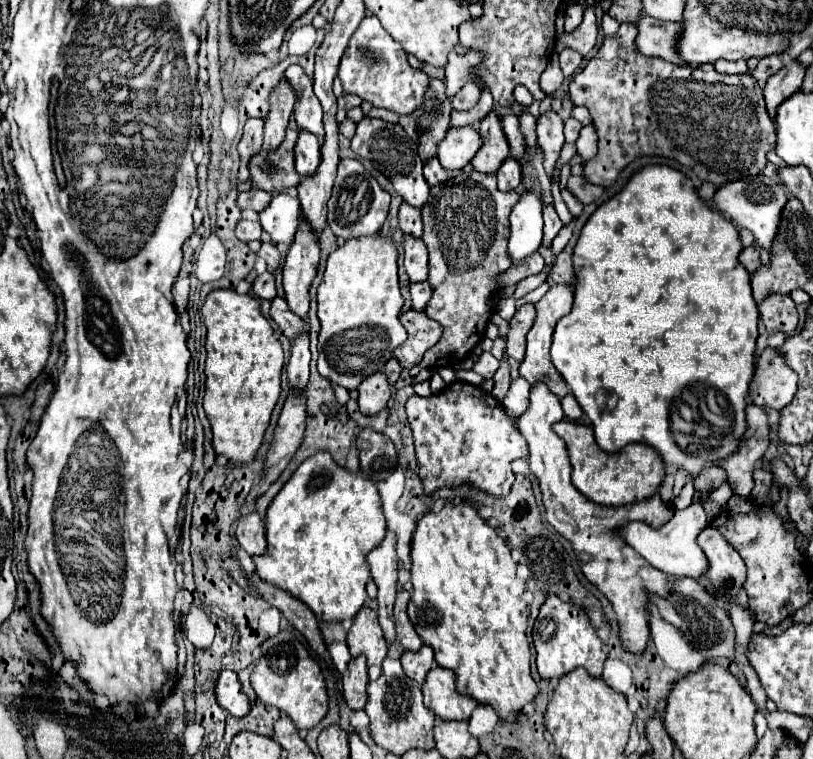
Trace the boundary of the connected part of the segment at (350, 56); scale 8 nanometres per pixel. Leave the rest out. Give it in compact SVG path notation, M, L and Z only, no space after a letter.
M364 18L360 22L340 60L338 76L342 80L344 92L358 94L362 100L368 100L374 106L392 110L396 114L410 114L414 108L418 108L428 88L428 76L408 64L406 52L382 28L378 18Z

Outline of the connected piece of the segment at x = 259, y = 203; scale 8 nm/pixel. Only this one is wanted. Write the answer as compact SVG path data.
M246 190L246 192L240 192L238 194L238 208L240 210L246 210L246 208L252 208L256 212L262 212L266 208L266 204L270 204L272 200L272 194L268 192L262 192L262 190Z

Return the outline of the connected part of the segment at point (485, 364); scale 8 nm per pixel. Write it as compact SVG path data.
M482 352L482 356L474 362L474 368L472 370L476 374L480 374L484 380L488 380L488 378L494 376L494 372L498 370L498 366L500 366L500 362L490 352Z

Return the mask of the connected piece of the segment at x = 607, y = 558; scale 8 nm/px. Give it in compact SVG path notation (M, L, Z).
M536 382L530 388L528 410L524 414L520 414L516 420L520 434L526 438L528 446L530 446L530 454L528 454L530 470L540 482L546 512L552 512L558 504L562 504L574 516L576 526L562 526L562 534L572 542L584 576L592 584L596 584L604 592L604 596L612 602L618 624L622 628L622 640L624 640L626 648L632 652L642 652L646 646L646 640L648 640L646 588L648 588L648 592L666 596L666 592L670 592L670 582L664 572L652 568L628 544L624 544L622 540L616 540L612 530L630 520L642 520L642 522L650 522L652 526L662 526L662 524L666 524L666 520L670 520L674 510L672 510L672 506L666 508L666 504L660 500L658 494L654 494L652 498L648 498L644 502L636 502L636 504L628 504L628 506L614 506L614 508L612 506L602 508L600 504L586 500L570 482L572 468L568 462L566 448L552 430L552 424L560 422L562 418L564 418L564 410L560 406L560 398L554 396L554 392L550 392L550 388L546 384Z

